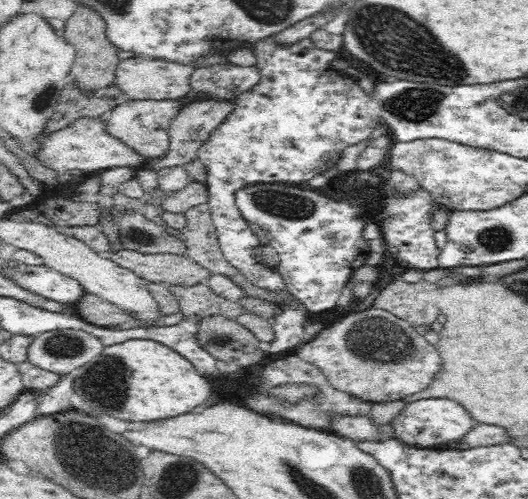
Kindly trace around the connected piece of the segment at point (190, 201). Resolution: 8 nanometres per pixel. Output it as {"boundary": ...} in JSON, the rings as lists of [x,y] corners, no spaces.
{"boundary":[[[190,181],[183,190],[169,193],[161,201],[159,209],[161,213],[174,213],[184,215],[184,213],[200,204],[206,204],[208,195],[204,185]]]}

